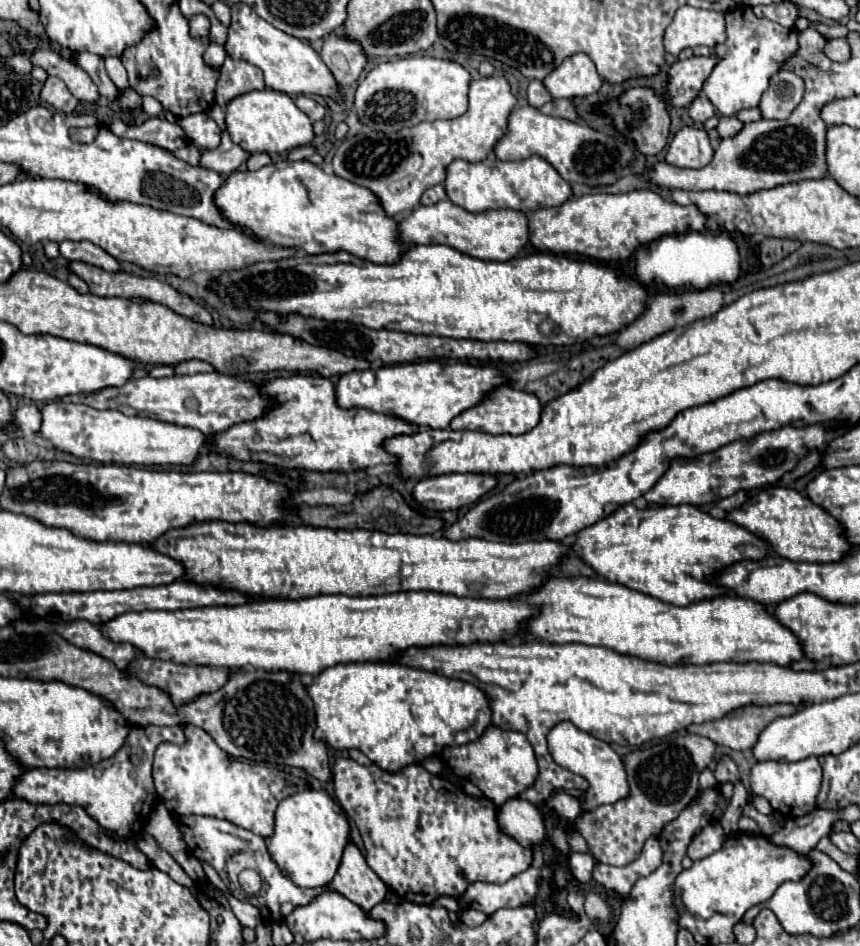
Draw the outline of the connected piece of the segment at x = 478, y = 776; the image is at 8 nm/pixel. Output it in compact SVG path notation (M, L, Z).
M487 727L485 733L471 743L459 747L447 747L443 751L443 761L459 777L477 785L483 791L483 795L497 807L503 805L503 801L517 797L519 793L529 789L537 777L535 753L527 737L523 737L523 733L519 731L505 731L499 727Z

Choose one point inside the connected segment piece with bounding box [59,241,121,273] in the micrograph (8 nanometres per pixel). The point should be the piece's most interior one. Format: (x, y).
(84, 251)

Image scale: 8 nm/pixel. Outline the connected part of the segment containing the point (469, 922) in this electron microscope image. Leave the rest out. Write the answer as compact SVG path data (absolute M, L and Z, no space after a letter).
M465 909L461 913L461 923L467 925L467 927L479 927L485 919L487 919L487 915L485 913L479 913L475 909Z

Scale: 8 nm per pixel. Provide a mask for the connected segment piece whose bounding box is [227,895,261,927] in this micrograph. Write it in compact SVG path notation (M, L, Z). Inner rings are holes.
M227 895L227 899L231 901L231 909L237 915L237 919L245 925L245 927L257 927L259 925L259 909L251 903L243 903L239 899L235 899L233 895Z

